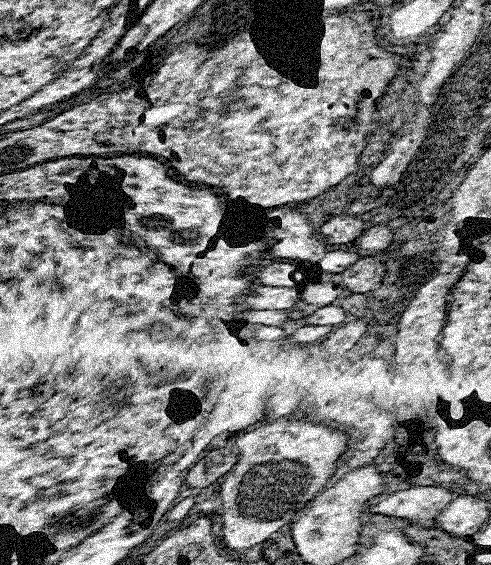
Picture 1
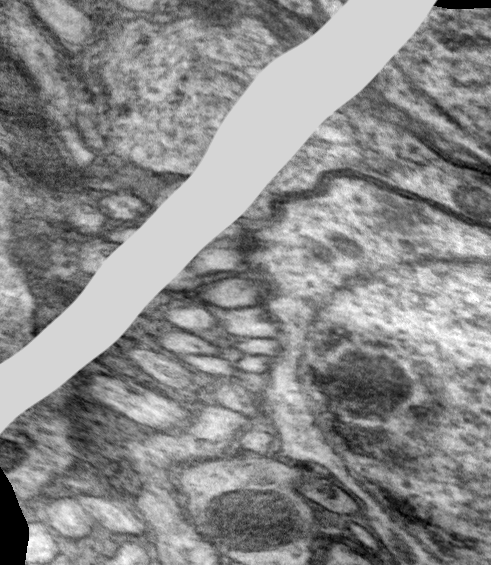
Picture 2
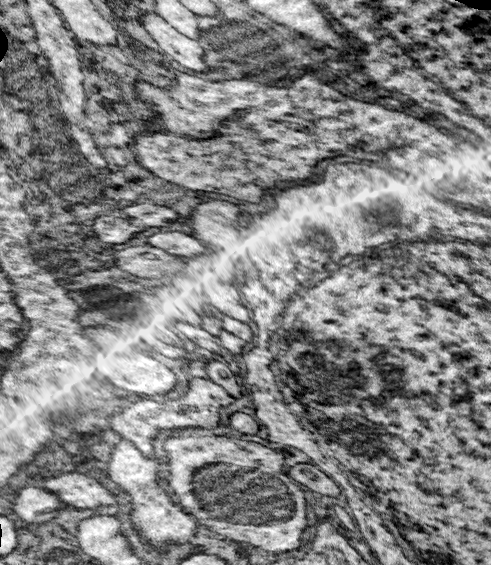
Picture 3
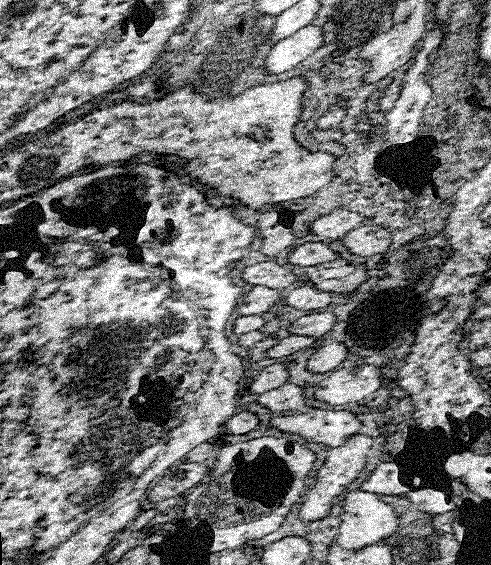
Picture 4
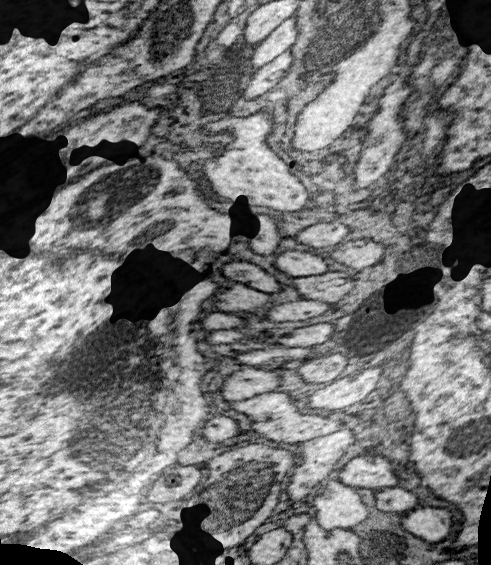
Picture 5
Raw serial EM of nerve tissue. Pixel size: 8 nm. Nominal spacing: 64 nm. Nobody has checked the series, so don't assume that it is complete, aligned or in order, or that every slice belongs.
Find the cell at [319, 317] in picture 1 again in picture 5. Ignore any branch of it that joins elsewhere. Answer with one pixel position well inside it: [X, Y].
[316, 335]

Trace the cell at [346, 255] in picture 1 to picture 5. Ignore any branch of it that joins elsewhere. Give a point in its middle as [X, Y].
[294, 264]

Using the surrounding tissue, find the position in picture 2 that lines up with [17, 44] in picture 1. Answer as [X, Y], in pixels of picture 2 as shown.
[453, 46]

